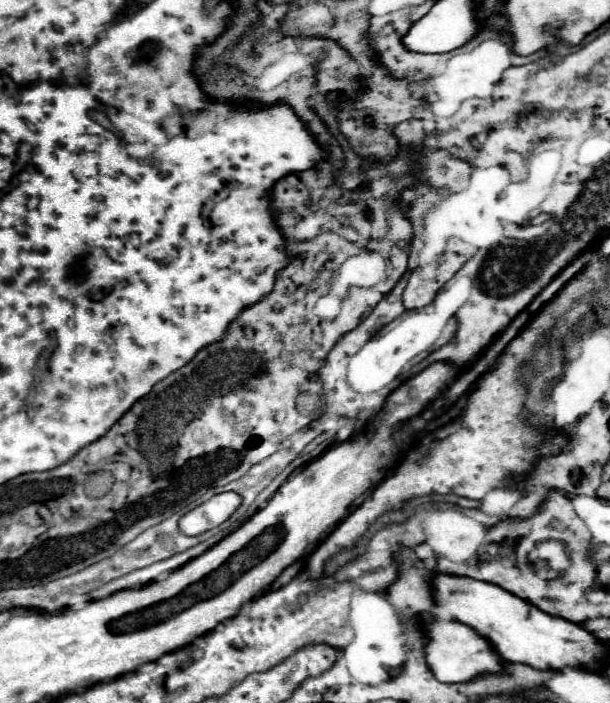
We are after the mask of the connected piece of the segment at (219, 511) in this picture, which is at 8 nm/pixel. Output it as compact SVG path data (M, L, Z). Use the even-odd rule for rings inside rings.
M235 492L215 494L211 500L193 508L179 520L179 530L185 536L197 536L223 524L241 506L241 496Z

